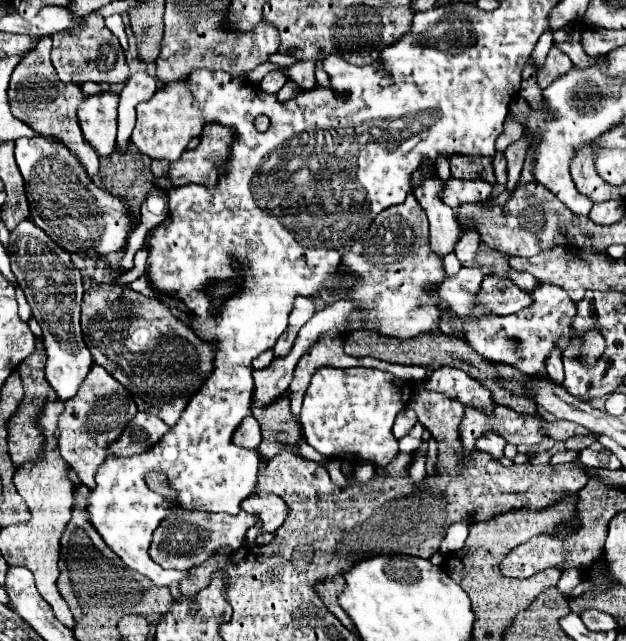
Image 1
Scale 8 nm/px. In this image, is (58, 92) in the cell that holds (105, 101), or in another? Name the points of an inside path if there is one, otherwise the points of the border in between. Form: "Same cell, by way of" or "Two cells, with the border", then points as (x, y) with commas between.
Two cells, with the border (86, 95), (84, 103), (80, 104), (77, 111), (78, 124), (89, 147), (92, 147), (99, 157)

